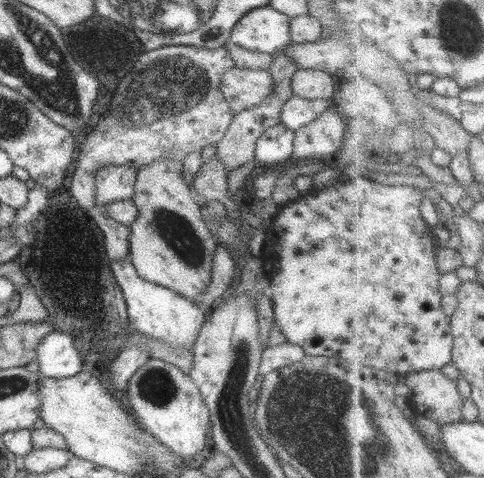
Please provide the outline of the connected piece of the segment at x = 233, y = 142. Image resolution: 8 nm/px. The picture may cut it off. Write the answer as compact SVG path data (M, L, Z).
M281 53L275 56L269 69L271 76L273 76L273 82L275 82L273 93L269 95L270 97L260 107L249 109L245 111L244 114L235 115L225 135L216 145L216 155L223 160L223 164L227 166L227 170L231 171L244 163L254 161L257 139L259 139L261 134L266 129L269 129L269 127L282 123L280 120L280 114L283 105L294 95L290 83L297 70L297 67L295 67L293 60L291 60L289 56L285 56L285 54Z

